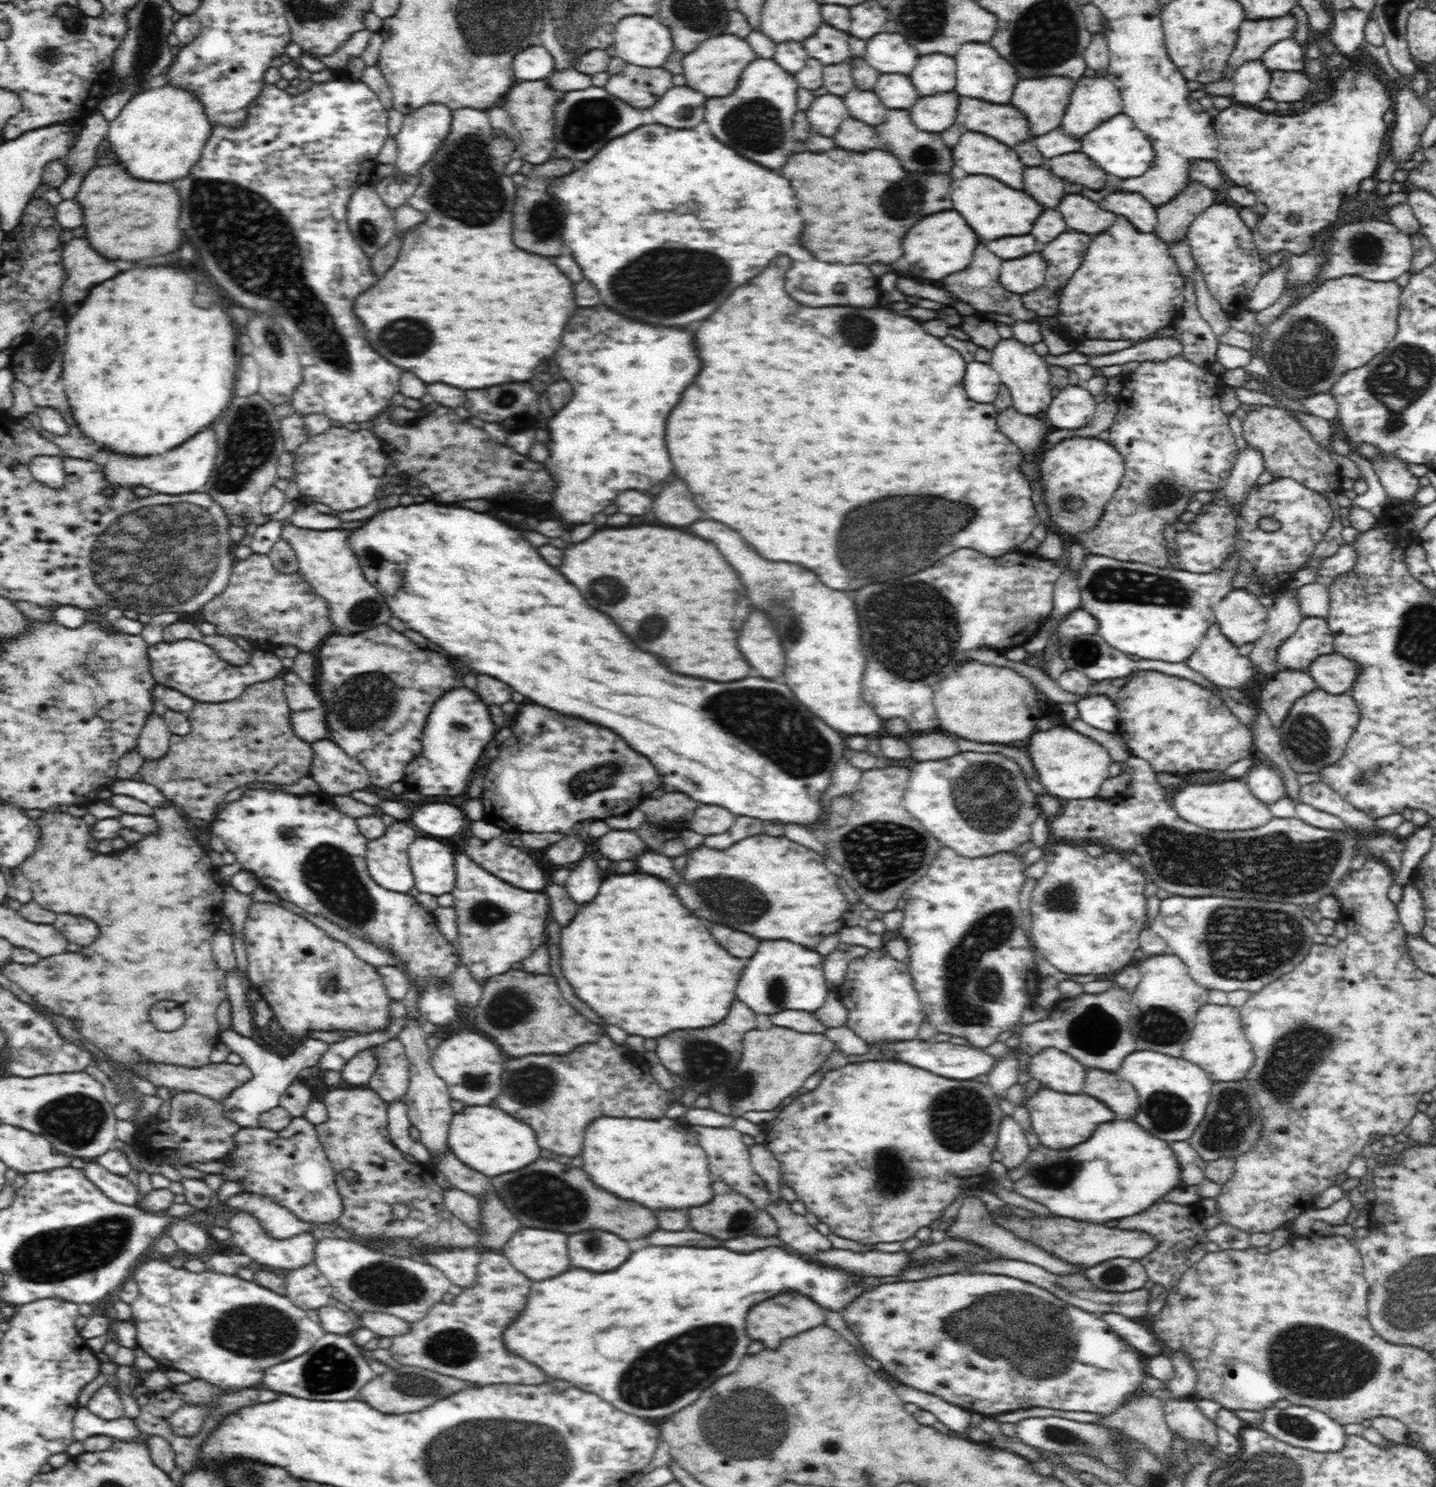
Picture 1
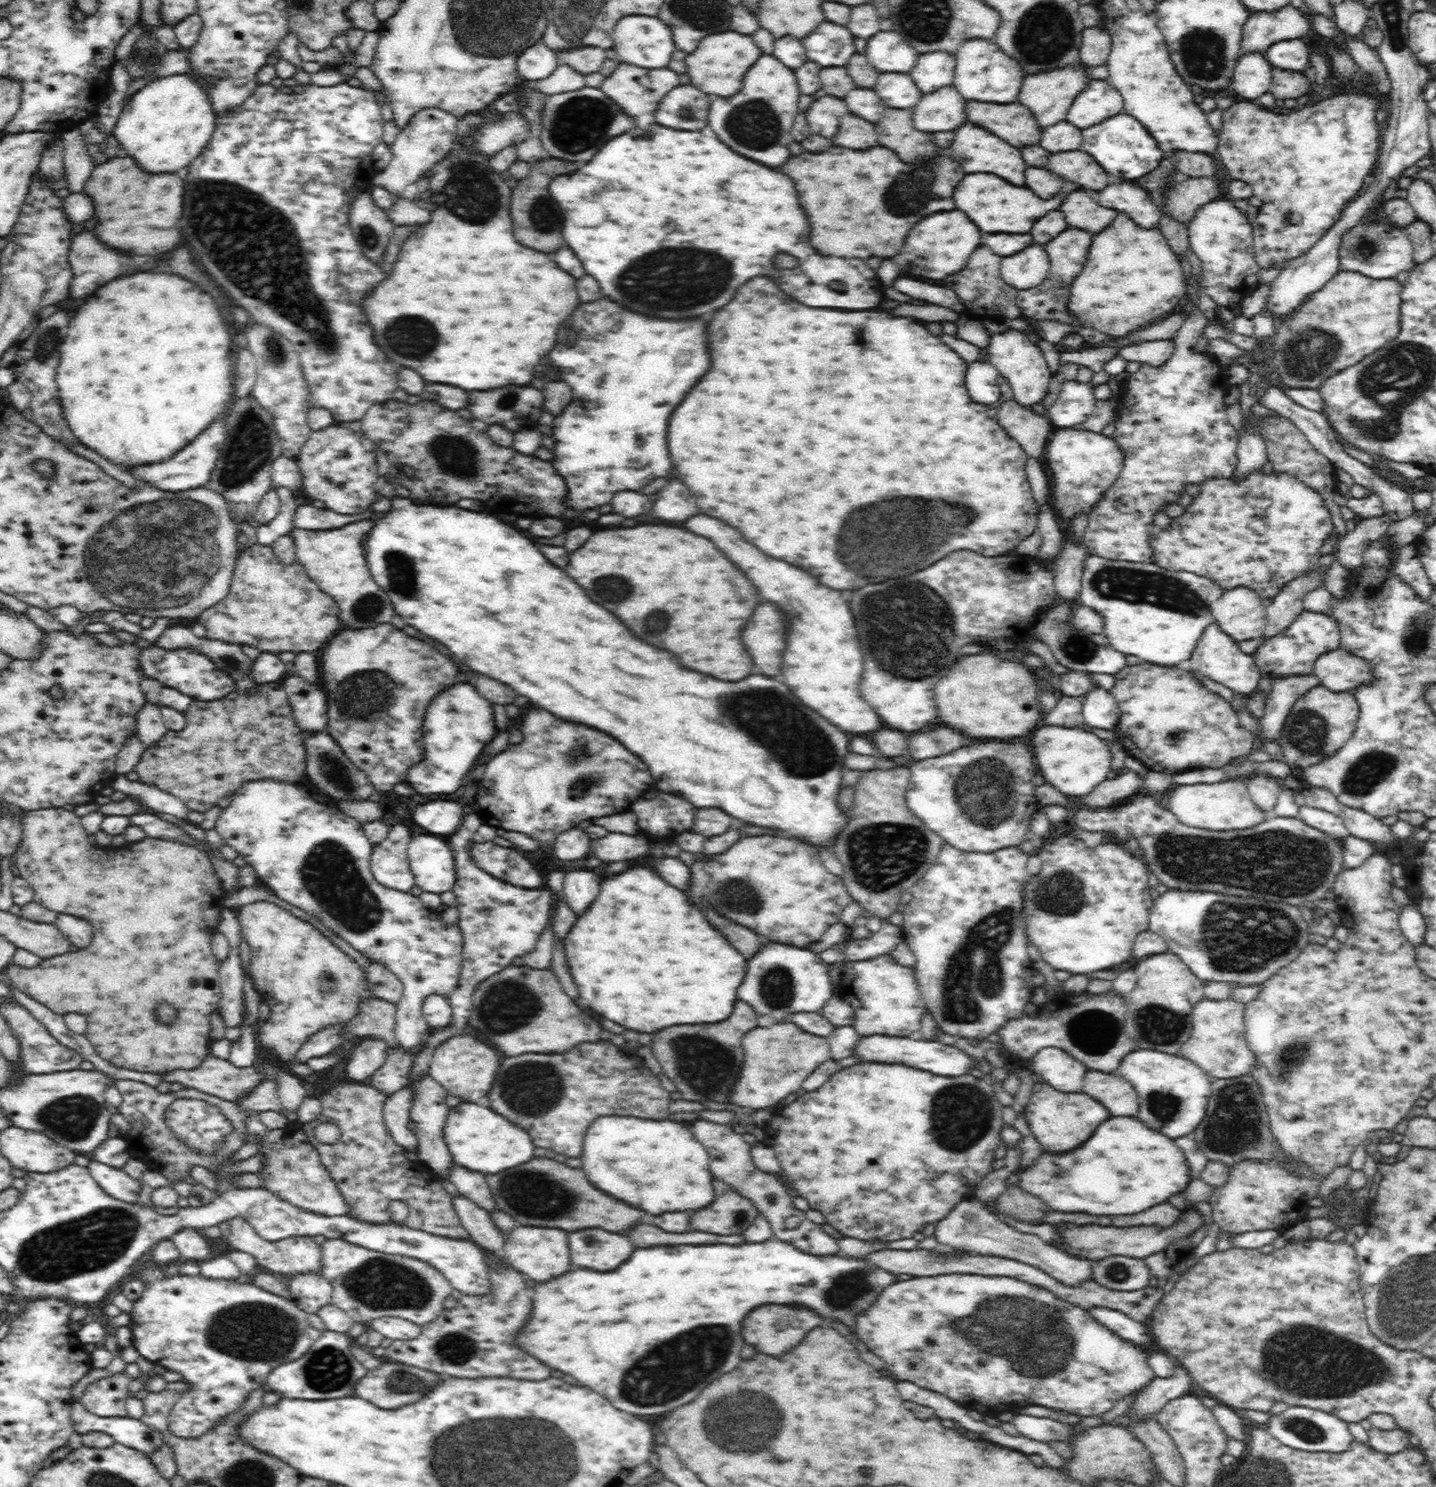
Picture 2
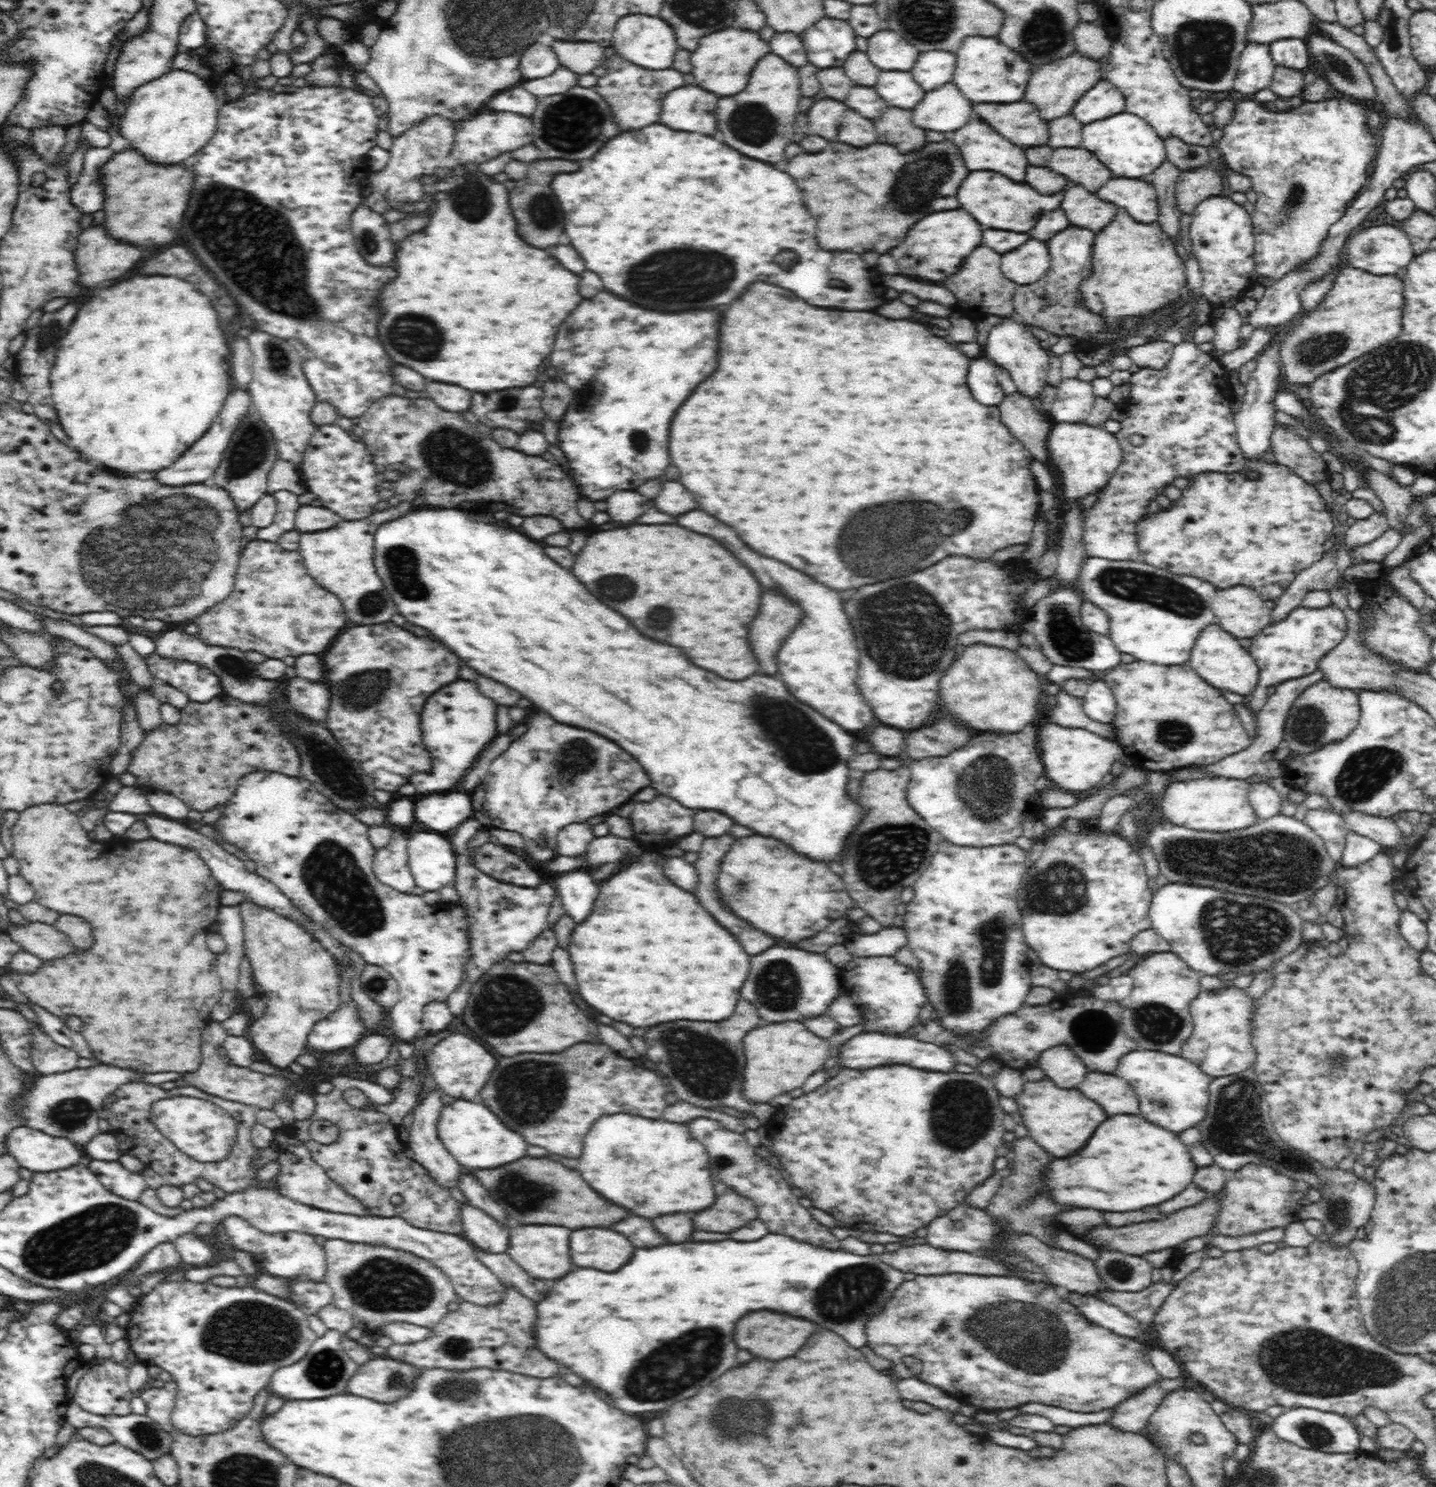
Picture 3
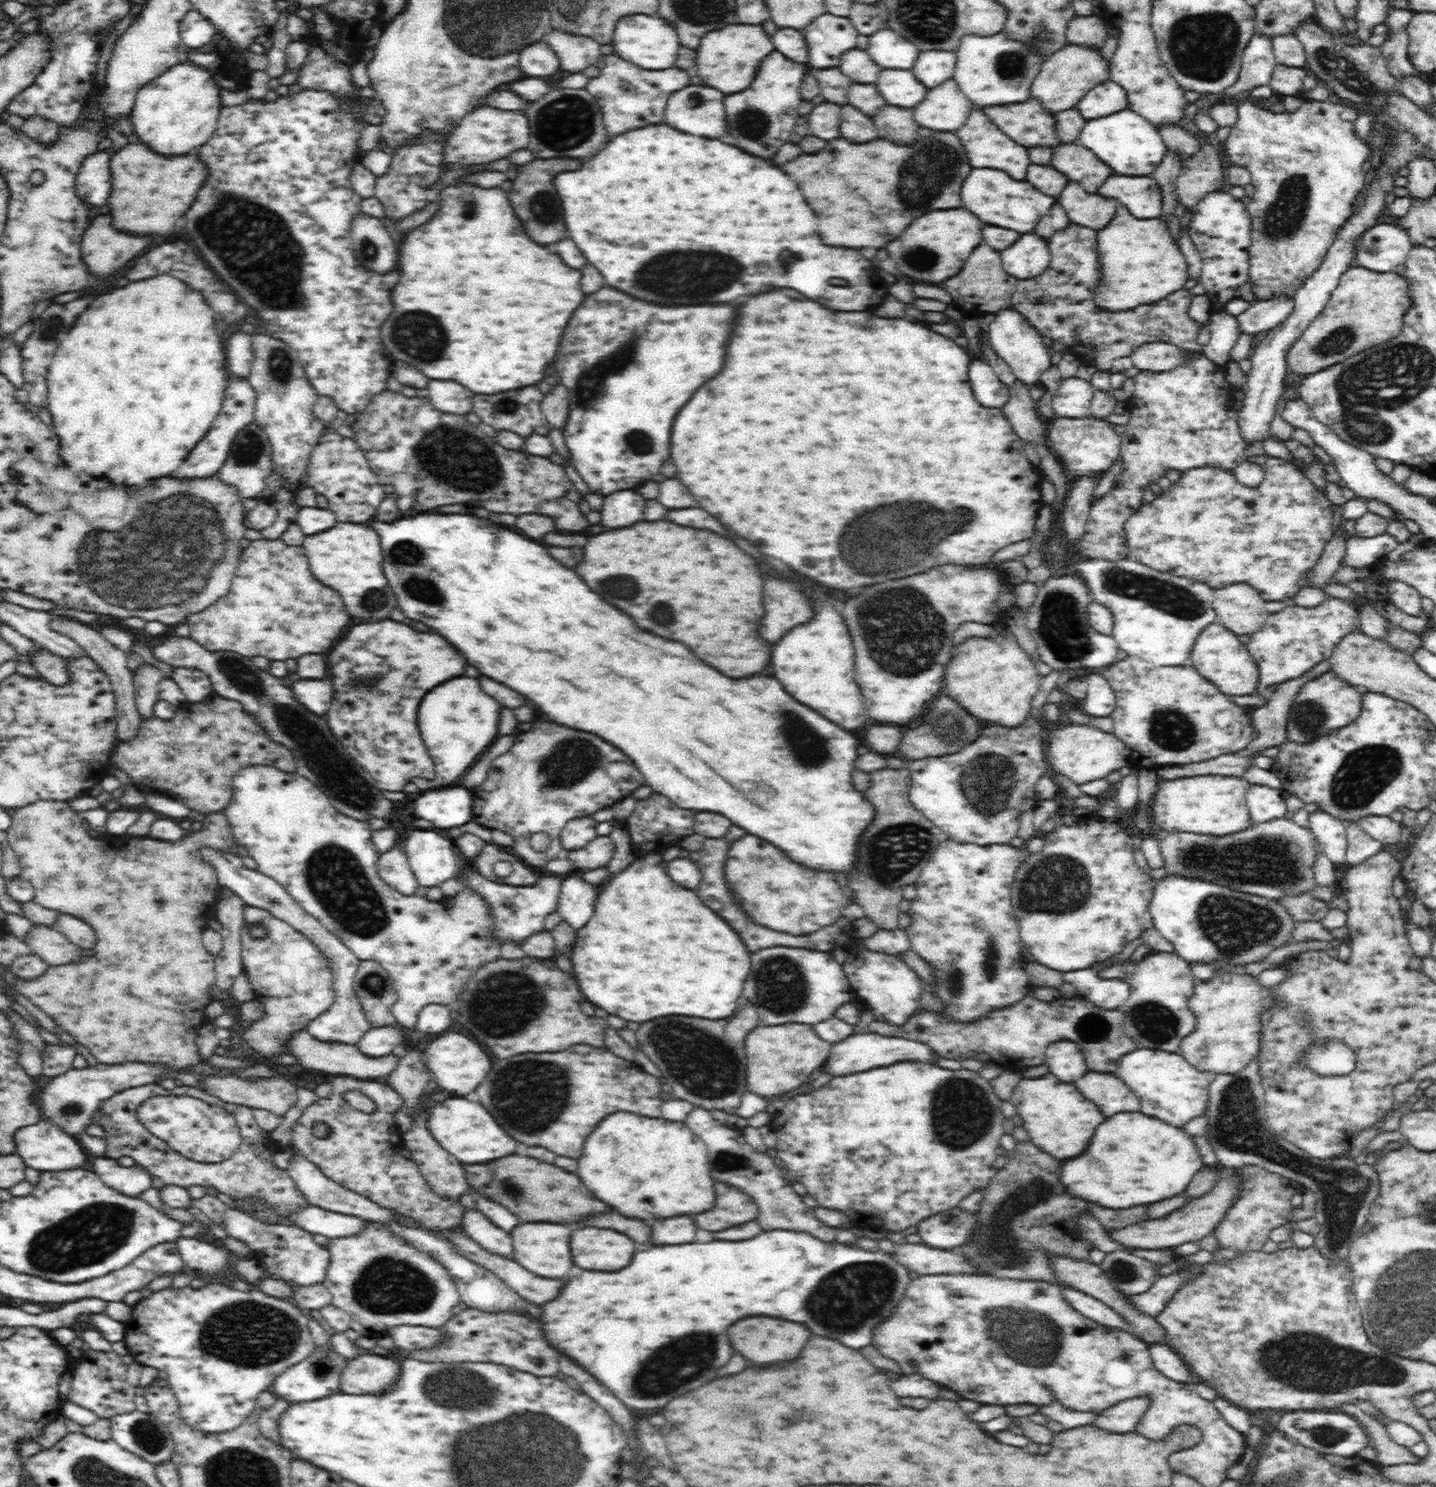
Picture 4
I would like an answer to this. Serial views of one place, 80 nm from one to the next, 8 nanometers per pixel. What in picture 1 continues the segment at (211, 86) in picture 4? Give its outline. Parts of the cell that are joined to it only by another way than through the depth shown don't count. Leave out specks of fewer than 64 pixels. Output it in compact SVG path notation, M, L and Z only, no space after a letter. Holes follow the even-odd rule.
M151 88L140 95L134 95L132 100L122 108L119 115L109 122L106 132L106 145L117 155L118 163L126 167L126 172L140 180L156 180L156 182L170 182L176 178L184 178L190 174L194 164L201 157L204 145L211 135L210 122L206 116L198 112L198 104L186 96L186 92L174 92L174 88Z

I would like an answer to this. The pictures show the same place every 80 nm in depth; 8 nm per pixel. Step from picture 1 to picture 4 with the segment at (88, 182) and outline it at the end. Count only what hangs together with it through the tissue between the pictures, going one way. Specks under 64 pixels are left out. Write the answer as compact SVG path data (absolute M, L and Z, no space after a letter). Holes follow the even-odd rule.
M129 143L114 153L109 160L112 194L108 198L112 226L138 236L168 236L178 218L186 212L180 212L190 206L190 200L203 188L207 176L206 167L199 162L195 152L190 156L178 155L178 160L162 160L154 156L146 143Z

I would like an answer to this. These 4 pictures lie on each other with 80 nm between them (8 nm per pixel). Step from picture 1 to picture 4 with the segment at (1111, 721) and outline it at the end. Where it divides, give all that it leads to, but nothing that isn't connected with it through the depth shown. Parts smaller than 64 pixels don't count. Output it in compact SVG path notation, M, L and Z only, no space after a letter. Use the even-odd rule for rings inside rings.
M1089 671L1084 679L1087 682L1087 693L1082 704L1084 712L1094 717L1110 717L1117 704L1108 680L1092 671Z

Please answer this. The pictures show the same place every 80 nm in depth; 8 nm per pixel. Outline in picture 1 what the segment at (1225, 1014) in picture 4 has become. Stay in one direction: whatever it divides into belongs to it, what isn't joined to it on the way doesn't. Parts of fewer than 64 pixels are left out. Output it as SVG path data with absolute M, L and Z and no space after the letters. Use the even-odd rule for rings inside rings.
M1205 1004L1197 1012L1197 1024L1186 1041L1182 1058L1202 1067L1214 1082L1244 1079L1254 1066L1255 1054L1243 1031L1239 1009L1230 1005Z

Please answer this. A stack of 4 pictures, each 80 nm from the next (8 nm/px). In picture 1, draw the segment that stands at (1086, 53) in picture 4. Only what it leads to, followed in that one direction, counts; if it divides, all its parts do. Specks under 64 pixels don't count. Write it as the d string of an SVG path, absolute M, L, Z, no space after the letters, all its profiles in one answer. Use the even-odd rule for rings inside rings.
M1047 76L1022 80L1012 96L1012 106L1028 116L1032 136L1042 136L1062 124L1076 79Z

